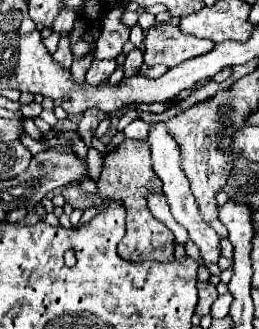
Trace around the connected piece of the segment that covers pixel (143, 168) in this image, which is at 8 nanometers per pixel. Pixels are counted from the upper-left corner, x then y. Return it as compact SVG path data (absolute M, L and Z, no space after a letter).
M124 140L118 148L104 156L102 176L96 182L98 196L104 202L122 202L126 208L126 236L118 244L120 258L128 262L168 262L174 260L174 234L152 216L148 210L148 196L152 192L162 192L162 182L152 172L150 146L146 142Z

